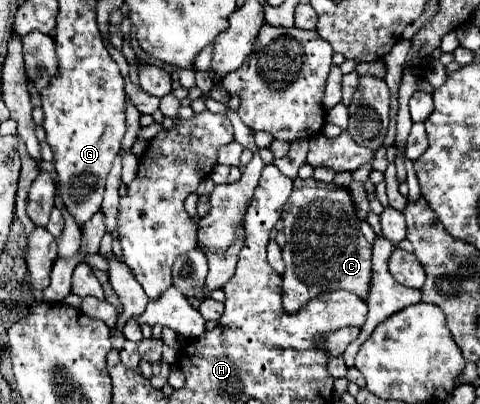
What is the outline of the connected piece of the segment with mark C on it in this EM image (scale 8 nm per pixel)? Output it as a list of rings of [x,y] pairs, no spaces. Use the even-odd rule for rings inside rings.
[[[294,179],[290,201],[282,209],[286,245],[282,247],[286,271],[282,275],[282,305],[286,313],[296,313],[306,301],[324,291],[346,289],[360,299],[368,297],[372,281],[372,245],[360,231],[350,193],[316,179]]]

